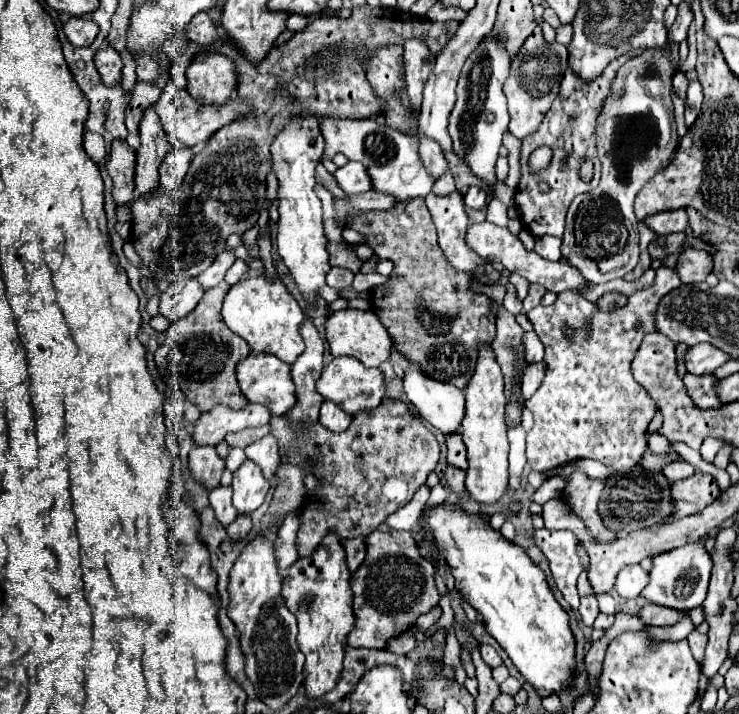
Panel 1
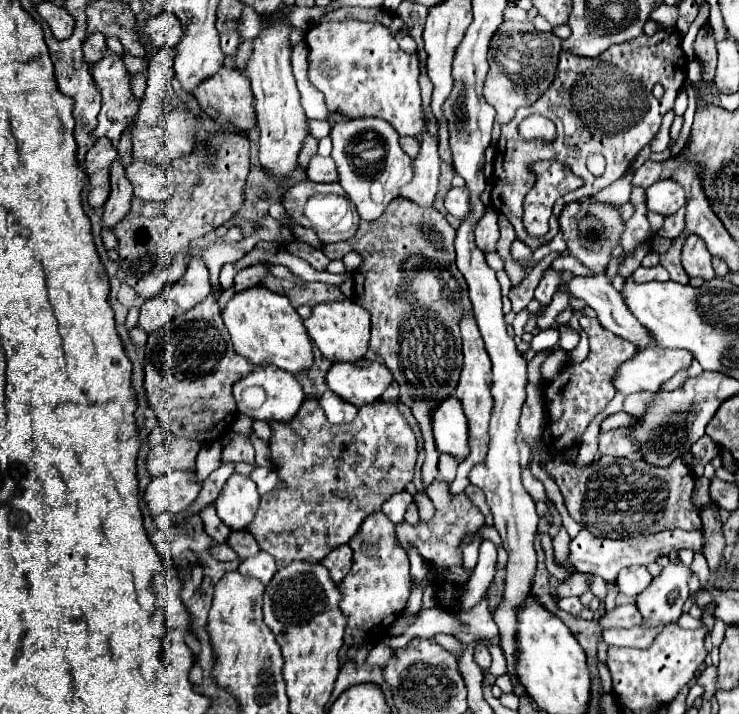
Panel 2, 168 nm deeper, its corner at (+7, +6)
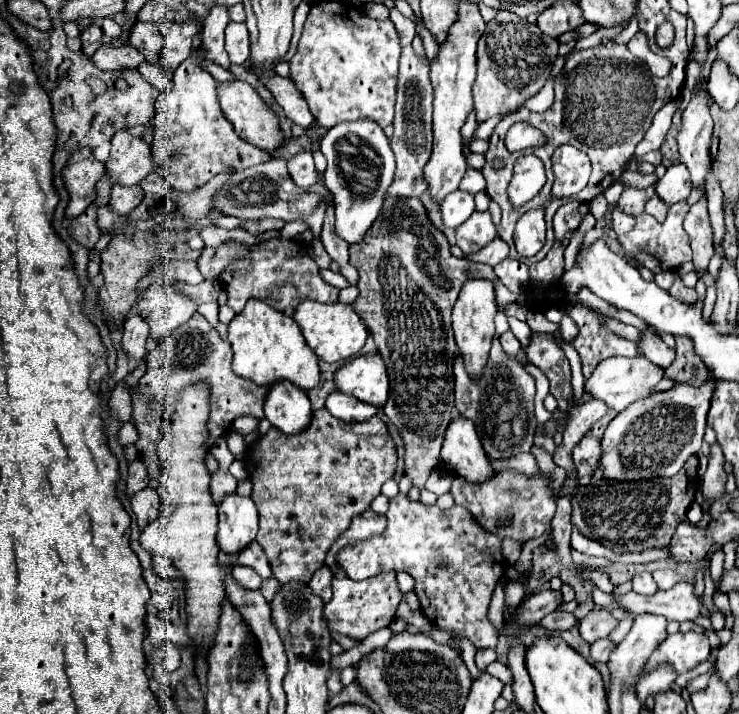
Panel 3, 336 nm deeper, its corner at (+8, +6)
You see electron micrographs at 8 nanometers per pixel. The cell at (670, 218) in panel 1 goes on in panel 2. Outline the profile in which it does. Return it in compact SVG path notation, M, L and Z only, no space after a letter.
M674 180L656 182L646 192L646 206L648 206L648 212L670 216L684 206L684 190Z

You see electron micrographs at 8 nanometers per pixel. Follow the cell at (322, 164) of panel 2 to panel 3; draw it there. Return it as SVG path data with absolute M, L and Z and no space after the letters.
M299 152L297 156L293 156L287 162L287 170L291 180L299 186L299 188L309 188L311 184L315 184L317 180L317 170L313 164L313 156L309 152Z

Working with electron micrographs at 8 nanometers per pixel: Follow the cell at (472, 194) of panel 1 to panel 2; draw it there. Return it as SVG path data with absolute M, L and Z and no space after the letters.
M452 188L448 194L446 194L446 198L444 198L444 206L446 206L446 210L452 214L452 216L456 216L456 218L464 218L466 214L468 214L468 210L470 210L470 196L468 196L468 190L466 188Z

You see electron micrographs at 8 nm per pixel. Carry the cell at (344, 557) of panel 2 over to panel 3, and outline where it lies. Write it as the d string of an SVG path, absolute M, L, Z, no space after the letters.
M323 566L309 580L311 592L315 592L323 602L329 602L331 600L331 578L333 578L331 576L331 570L327 566Z

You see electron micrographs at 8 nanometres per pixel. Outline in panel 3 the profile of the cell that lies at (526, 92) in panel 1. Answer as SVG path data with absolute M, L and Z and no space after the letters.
M507 10L497 12L479 38L477 48L477 80L473 84L477 120L485 122L491 116L511 112L535 96L551 72L551 62L557 58L557 46L559 44L551 40L551 36L539 32L535 24L529 24Z

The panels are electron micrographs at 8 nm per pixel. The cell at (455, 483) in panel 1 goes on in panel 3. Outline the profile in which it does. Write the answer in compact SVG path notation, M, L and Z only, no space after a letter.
M397 494L389 500L385 532L373 536L371 540L343 546L343 550L337 554L337 564L351 580L365 580L387 570L411 574L415 580L413 592L421 602L421 612L431 624L471 640L477 648L495 648L499 630L491 624L487 610L493 590L507 570L507 560L501 554L501 538L485 532L465 508L453 506L449 510L439 510L437 506L423 506L421 502L409 500L409 496Z

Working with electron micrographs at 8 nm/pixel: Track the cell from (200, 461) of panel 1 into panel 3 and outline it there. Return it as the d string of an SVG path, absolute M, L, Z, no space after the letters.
M145 488L131 498L131 510L137 516L137 524L141 530L159 516L159 506L159 494L151 488Z

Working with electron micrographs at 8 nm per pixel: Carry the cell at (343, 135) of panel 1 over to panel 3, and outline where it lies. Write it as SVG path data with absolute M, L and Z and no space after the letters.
M373 120L341 122L323 136L321 152L327 158L325 186L335 196L335 234L347 244L357 244L379 216L385 192L393 180L395 156L389 140Z

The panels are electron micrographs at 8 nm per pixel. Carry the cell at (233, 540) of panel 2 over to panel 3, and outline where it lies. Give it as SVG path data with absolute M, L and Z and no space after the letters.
M257 542L249 544L243 552L239 552L237 562L239 562L239 566L249 566L249 568L253 568L255 572L259 572L261 578L271 578L271 576L273 576L271 566L269 566L269 560L267 560L263 548L261 548Z

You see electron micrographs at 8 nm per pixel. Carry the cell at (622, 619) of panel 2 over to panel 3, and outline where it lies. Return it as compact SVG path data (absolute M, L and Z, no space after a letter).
M595 608L579 622L579 634L585 642L593 644L599 638L607 638L611 630L617 626L617 620L611 616L609 610Z

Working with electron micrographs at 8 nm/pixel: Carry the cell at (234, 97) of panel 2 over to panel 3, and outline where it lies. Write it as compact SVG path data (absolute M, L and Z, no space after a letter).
M235 80L235 82L225 82L217 88L217 96L219 96L219 104L221 104L221 110L225 114L225 118L233 124L235 132L249 144L261 148L261 150L267 150L267 152L277 152L283 144L285 144L285 134L283 130L279 128L279 118L277 114L271 110L271 106L267 106L259 94L247 84L247 82L241 82L241 80Z

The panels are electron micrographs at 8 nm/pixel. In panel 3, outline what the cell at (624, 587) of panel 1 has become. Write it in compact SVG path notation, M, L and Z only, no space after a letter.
M641 572L633 576L633 590L643 596L653 596L657 592L657 584L649 572Z

